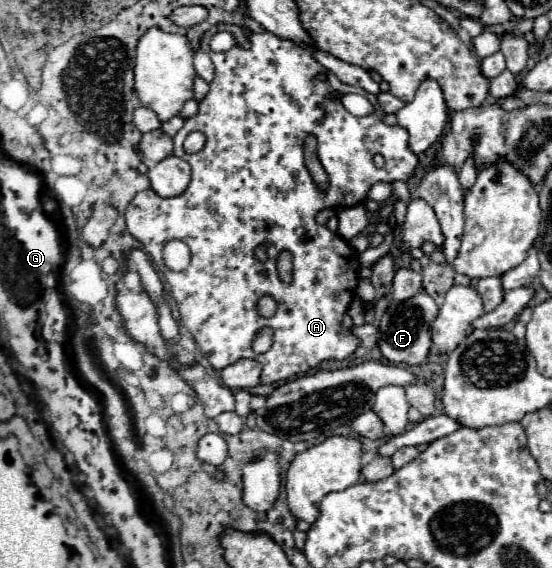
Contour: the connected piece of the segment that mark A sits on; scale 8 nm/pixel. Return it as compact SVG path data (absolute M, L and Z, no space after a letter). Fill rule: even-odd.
M217 24L205 32L201 50L211 56L215 64L215 78L209 84L209 94L199 102L199 112L193 118L187 118L183 128L173 138L173 152L191 166L191 182L187 190L175 198L161 198L153 190L139 192L125 212L127 228L153 258L155 268L165 274L169 294L179 308L181 326L193 334L209 364L215 370L221 370L229 364L235 364L239 358L251 358L263 366L261 382L275 384L293 376L301 376L309 372L309 368L319 366L323 360L343 360L353 354L359 344L359 340L341 324L341 316L347 312L359 282L357 256L347 240L317 226L315 214L325 208L361 204L371 186L377 182L411 178L417 168L417 156L407 146L407 130L397 124L383 124L381 118L385 112L381 110L377 96L367 94L357 86L339 82L335 74L325 72L323 66L311 58L309 50L297 42L283 40L271 32L259 32L249 38L235 24ZM221 30L233 34L235 46L225 52L213 52L209 42ZM317 74L325 74L327 78L319 80ZM333 90L365 96L373 104L373 112L367 116L349 114L341 102L327 98L327 94ZM193 130L203 130L205 146L195 154L187 154L183 150L183 140ZM309 134L317 136L317 156L329 178L327 190L321 190L315 184L305 166L303 142ZM375 154L385 158L383 168L373 164ZM171 240L183 240L189 246L191 266L187 270L173 272L165 266L163 248ZM261 244L265 244L267 254L263 262L255 258L255 250ZM281 250L289 250L293 254L291 282L279 282L277 258ZM265 294L273 296L277 302L277 312L273 318L263 318L257 312L257 300ZM263 326L273 328L273 346L265 354L255 354L251 342L255 332Z

